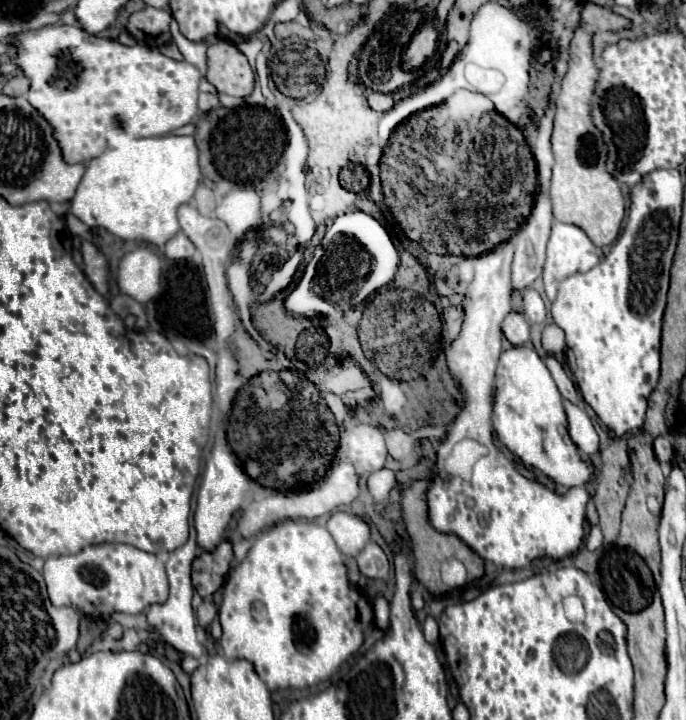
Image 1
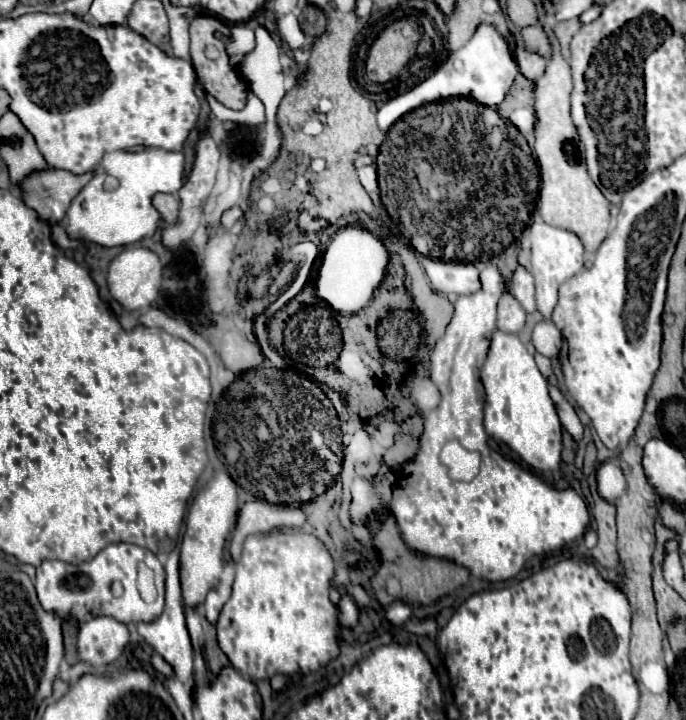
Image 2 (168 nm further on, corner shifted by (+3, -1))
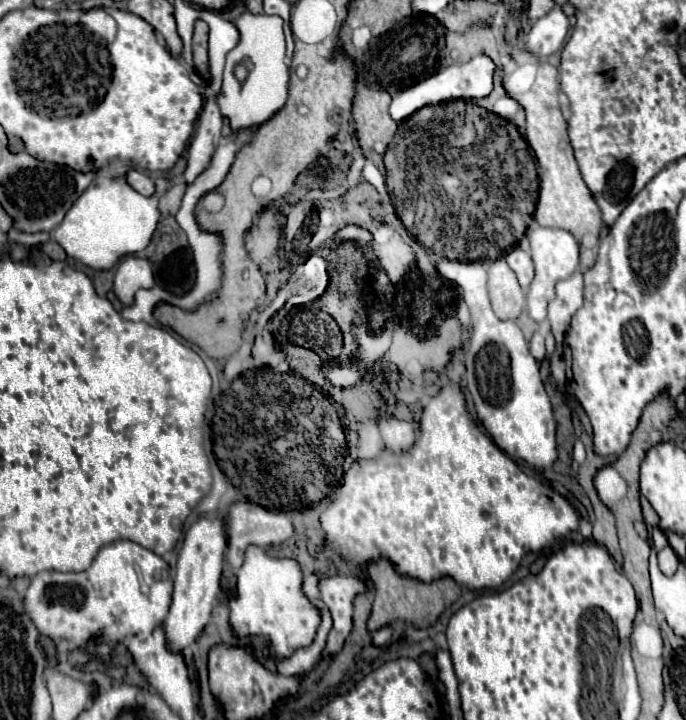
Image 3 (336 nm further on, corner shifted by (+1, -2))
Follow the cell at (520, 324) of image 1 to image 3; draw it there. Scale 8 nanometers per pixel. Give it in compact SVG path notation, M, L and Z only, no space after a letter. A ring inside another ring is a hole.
M505 259L489 261L489 297L493 311L503 321L515 321L525 305L525 291L519 287L515 273L509 269Z

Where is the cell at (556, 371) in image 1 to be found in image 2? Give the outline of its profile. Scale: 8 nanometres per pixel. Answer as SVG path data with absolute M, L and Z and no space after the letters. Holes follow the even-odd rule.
M535 352L535 362L537 362L537 368L541 370L541 374L543 374L551 384L557 386L555 376L553 376L553 370L551 370L551 362L549 362L549 358L543 356L543 354L539 354L539 352Z

